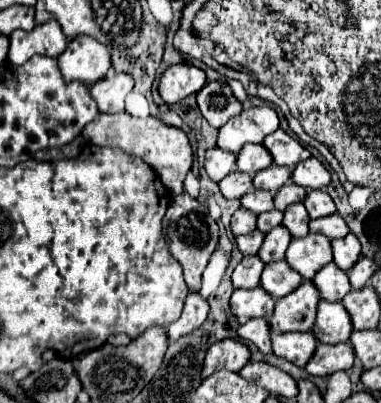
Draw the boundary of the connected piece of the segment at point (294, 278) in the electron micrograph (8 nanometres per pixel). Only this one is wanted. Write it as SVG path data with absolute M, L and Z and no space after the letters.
M286 261L268 263L260 279L260 285L276 299L282 299L284 295L292 293L300 283L302 283L302 275L294 271Z

